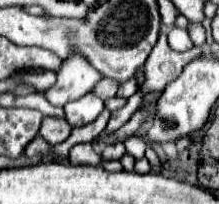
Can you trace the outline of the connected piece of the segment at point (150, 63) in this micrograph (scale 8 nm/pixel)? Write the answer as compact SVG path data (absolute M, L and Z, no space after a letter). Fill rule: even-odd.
M161 30L159 32L159 40L155 44L155 50L149 54L143 70L145 70L145 90L149 92L161 92L169 82L173 82L183 66L187 62L191 62L193 58L197 58L197 54L201 54L201 48L191 48L189 52L173 52L167 44L167 32Z

